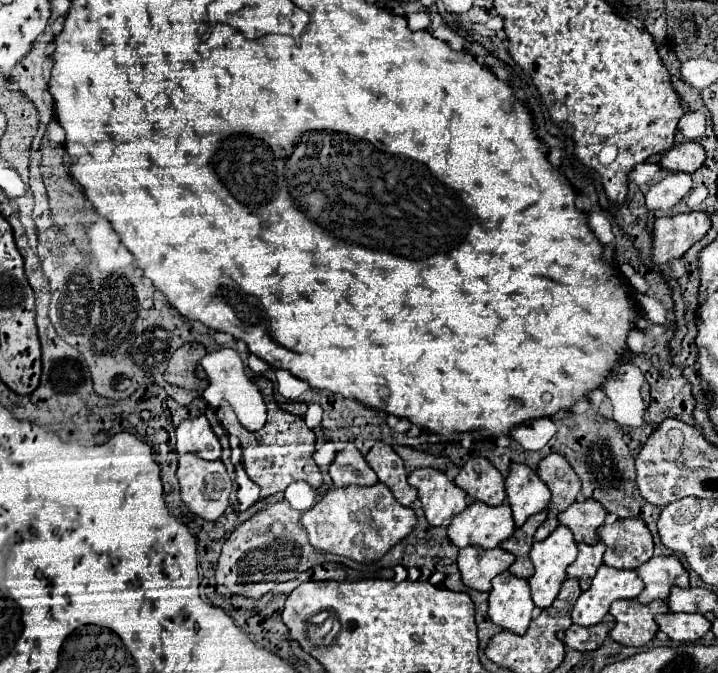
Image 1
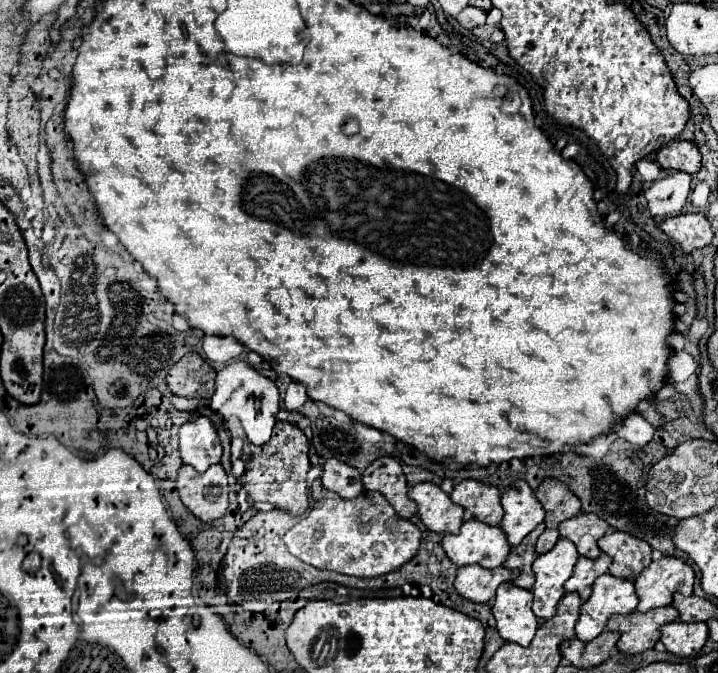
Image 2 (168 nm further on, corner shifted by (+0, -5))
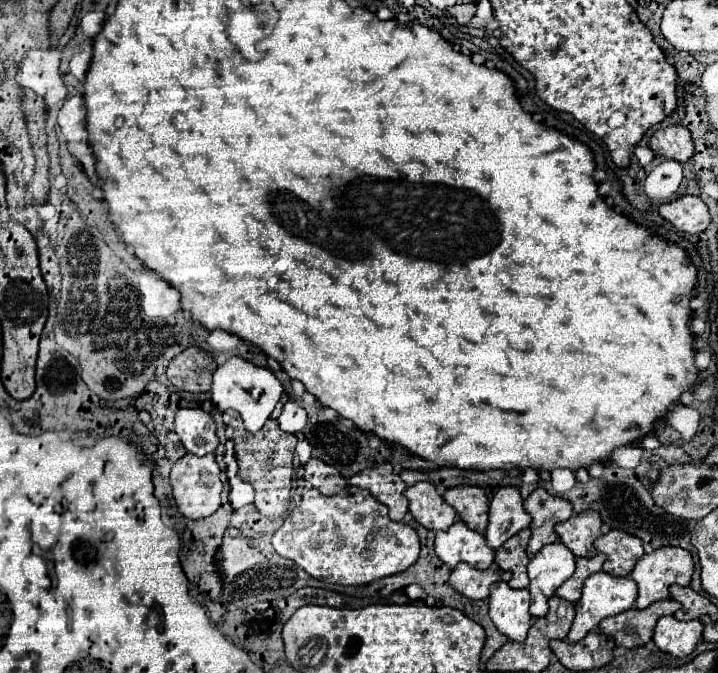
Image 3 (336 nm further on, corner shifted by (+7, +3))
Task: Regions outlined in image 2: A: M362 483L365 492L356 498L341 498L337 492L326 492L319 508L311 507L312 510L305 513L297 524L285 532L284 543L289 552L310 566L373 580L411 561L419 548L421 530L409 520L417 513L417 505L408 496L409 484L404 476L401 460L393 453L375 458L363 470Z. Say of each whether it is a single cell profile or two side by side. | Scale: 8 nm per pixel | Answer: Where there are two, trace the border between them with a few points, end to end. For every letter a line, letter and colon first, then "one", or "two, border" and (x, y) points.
A: two, border (365, 491), (379, 491), (398, 514), (408, 519)

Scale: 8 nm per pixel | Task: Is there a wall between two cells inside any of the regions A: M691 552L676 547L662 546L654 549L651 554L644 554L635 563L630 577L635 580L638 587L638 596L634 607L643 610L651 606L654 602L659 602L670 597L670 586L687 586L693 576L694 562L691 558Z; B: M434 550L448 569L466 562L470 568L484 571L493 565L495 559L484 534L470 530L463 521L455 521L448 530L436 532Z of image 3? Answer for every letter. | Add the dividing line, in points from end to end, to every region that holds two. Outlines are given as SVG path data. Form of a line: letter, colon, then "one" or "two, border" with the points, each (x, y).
A: one
B: one

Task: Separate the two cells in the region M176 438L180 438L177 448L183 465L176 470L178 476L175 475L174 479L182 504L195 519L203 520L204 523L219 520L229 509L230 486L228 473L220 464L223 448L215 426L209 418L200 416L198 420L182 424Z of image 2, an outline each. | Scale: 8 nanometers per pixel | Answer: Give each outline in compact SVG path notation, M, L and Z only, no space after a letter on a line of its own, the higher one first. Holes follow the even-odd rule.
M206 416L182 424L176 438L180 438L177 448L183 464L205 472L208 467L220 463L223 454L220 437Z
M220 463L208 467L205 472L183 464L176 470L175 485L182 504L195 519L204 523L219 520L229 509L228 473Z

